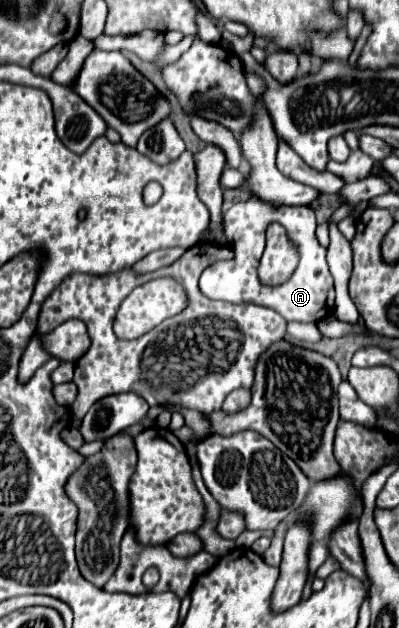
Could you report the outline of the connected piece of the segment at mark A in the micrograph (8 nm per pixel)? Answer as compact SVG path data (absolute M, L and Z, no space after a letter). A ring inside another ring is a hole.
M248 198L246 202L234 204L224 214L224 230L236 256L232 260L220 260L210 264L200 276L200 290L204 296L226 302L252 302L276 310L286 320L296 322L318 322L332 312L328 306L328 294L334 298L332 274L326 262L326 248L318 244L316 238L316 214L310 206L280 206L274 208L262 198ZM270 222L280 222L286 228L288 240L296 246L298 266L294 274L282 286L266 286L258 278L260 258L266 246L266 226Z

